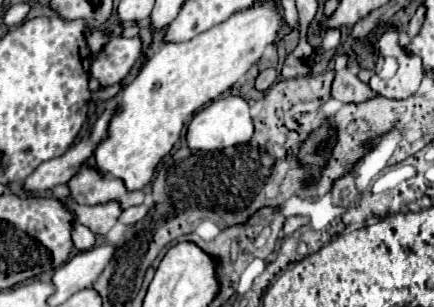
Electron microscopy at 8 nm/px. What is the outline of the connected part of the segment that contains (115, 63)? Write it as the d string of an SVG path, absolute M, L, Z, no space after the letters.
M114 36L92 62L92 76L100 80L100 84L112 86L130 72L136 58L140 56L142 42L138 38L122 38Z

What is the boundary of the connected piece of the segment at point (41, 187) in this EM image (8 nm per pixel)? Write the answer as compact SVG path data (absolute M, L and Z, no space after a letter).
M106 110L98 122L92 128L92 134L84 140L80 140L76 146L72 146L66 154L52 158L44 164L40 164L36 168L36 172L32 172L32 176L28 176L22 184L22 188L30 194L34 192L44 192L44 190L52 190L58 184L66 184L84 164L86 160L92 156L92 152L96 150L98 142L106 136L108 130L108 122L112 118L114 110Z

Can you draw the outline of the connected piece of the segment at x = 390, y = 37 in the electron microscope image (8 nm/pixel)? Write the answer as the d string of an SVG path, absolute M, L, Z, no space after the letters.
M394 28L388 30L388 32L384 32L384 34L378 38L376 46L378 46L380 54L384 54L384 56L394 56L394 58L404 56L404 52L402 52L400 46L398 46L398 34L396 34Z

